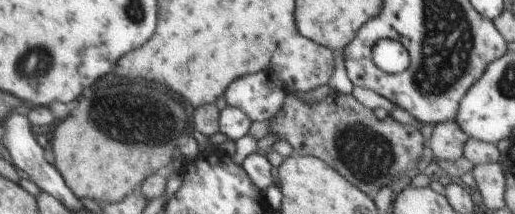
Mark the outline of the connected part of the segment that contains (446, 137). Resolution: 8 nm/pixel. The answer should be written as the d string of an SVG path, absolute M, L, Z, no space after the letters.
M455 120L445 121L434 126L427 145L436 158L453 161L464 156L463 148L468 139L469 136Z

